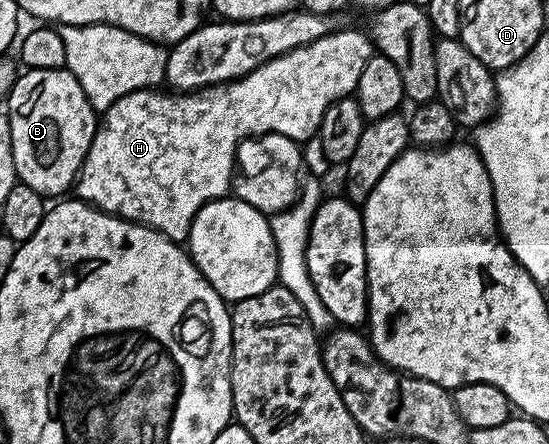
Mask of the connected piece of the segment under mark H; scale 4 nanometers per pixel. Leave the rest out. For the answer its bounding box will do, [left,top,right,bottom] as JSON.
[74,29,374,243]

